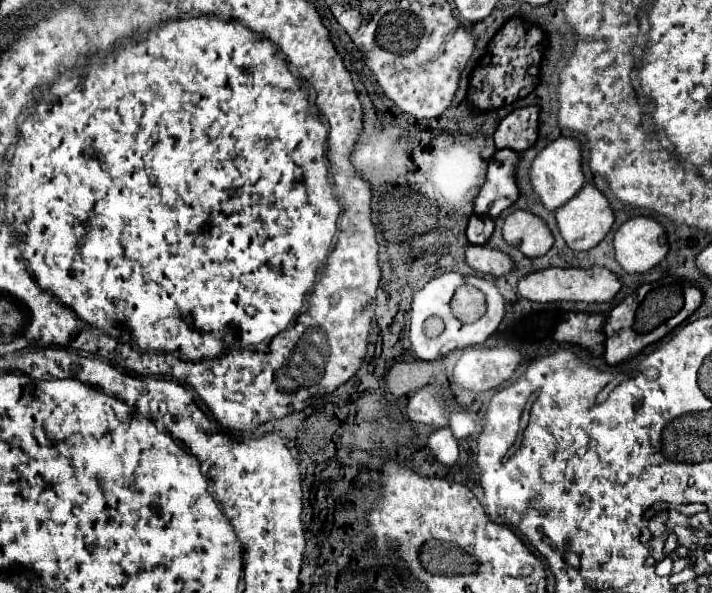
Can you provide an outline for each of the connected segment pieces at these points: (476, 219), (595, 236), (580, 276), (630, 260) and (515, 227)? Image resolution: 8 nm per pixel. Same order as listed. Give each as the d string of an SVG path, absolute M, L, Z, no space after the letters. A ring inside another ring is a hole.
M471 215L469 225L467 225L467 239L469 239L469 243L473 243L473 245L485 245L487 239L491 237L491 233L493 233L493 227L495 227L493 219L489 219L489 229L487 229L485 217Z
M587 183L571 201L567 201L563 207L559 207L555 211L555 219L557 219L557 227L559 227L559 233L561 233L563 241L573 251L593 249L599 241L605 239L605 235L609 233L609 229L615 221L613 211L609 207L609 201L591 183Z
M601 267L593 269L541 269L525 275L517 283L519 295L537 301L537 303L551 303L551 301L583 301L583 303L605 303L615 297L615 293L621 289L619 279L609 271Z
M633 217L615 233L615 259L625 273L645 273L669 251L663 227L649 217Z
M515 211L505 219L503 239L529 259L545 255L553 245L553 237L545 221L529 211Z

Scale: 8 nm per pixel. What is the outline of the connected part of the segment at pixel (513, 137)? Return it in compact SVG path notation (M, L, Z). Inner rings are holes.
M521 107L509 113L495 131L497 149L513 149L517 153L529 149L537 141L539 107Z

